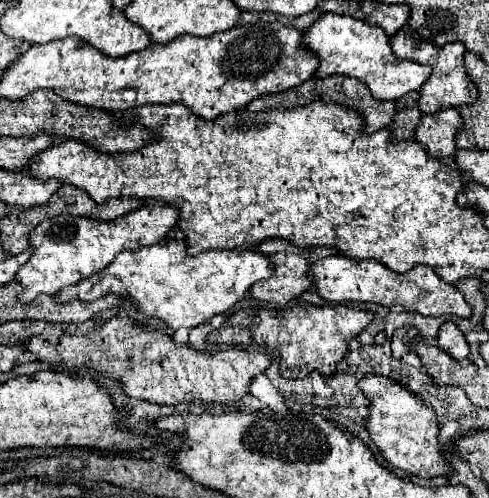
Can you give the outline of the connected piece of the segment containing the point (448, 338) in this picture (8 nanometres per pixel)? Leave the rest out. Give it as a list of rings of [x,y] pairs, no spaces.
[[[446,320],[446,322],[440,326],[438,344],[440,344],[440,348],[444,348],[454,360],[468,358],[468,354],[470,354],[470,346],[468,346],[464,334],[458,330],[458,326],[456,326],[452,320]]]

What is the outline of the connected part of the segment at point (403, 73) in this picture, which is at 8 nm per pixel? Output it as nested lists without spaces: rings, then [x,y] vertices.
[[[332,12],[324,14],[308,28],[304,44],[320,58],[320,68],[316,72],[318,78],[326,78],[332,74],[358,78],[370,88],[376,100],[398,100],[412,90],[420,90],[432,74],[432,68],[426,64],[396,58],[390,46],[390,36],[380,26],[352,16],[340,16]]]

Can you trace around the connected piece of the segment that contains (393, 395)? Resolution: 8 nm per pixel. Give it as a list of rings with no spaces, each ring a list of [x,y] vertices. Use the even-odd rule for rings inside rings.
[[[366,376],[358,382],[360,390],[370,398],[368,414],[368,432],[376,442],[382,456],[394,466],[418,478],[444,476],[452,470],[448,460],[444,460],[438,438],[438,418],[432,406],[426,406],[424,400],[410,390],[402,388],[398,382],[386,376]]]

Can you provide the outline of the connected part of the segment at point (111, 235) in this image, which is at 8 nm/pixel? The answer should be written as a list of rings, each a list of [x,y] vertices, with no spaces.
[[[146,204],[110,222],[86,216],[54,216],[44,220],[38,224],[38,228],[34,228],[34,236],[30,240],[34,252],[16,276],[16,280],[26,286],[26,292],[20,294],[20,302],[28,304],[38,294],[58,294],[62,288],[78,284],[104,270],[116,258],[116,254],[160,242],[178,224],[178,218],[180,214],[176,206]]]

